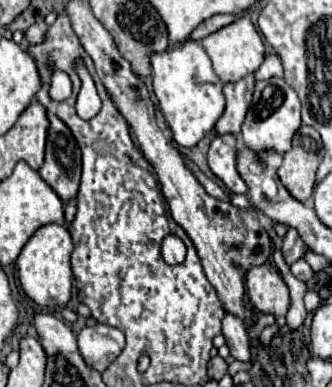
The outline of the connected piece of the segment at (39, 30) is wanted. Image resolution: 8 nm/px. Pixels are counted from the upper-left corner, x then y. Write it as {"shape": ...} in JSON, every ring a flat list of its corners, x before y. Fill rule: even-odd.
{"shape":[[45,22,33,24,33,26,29,26,29,30,25,32,25,40,27,40,29,44,33,44,33,42,41,42,41,40,45,38,45,30,47,30]]}

